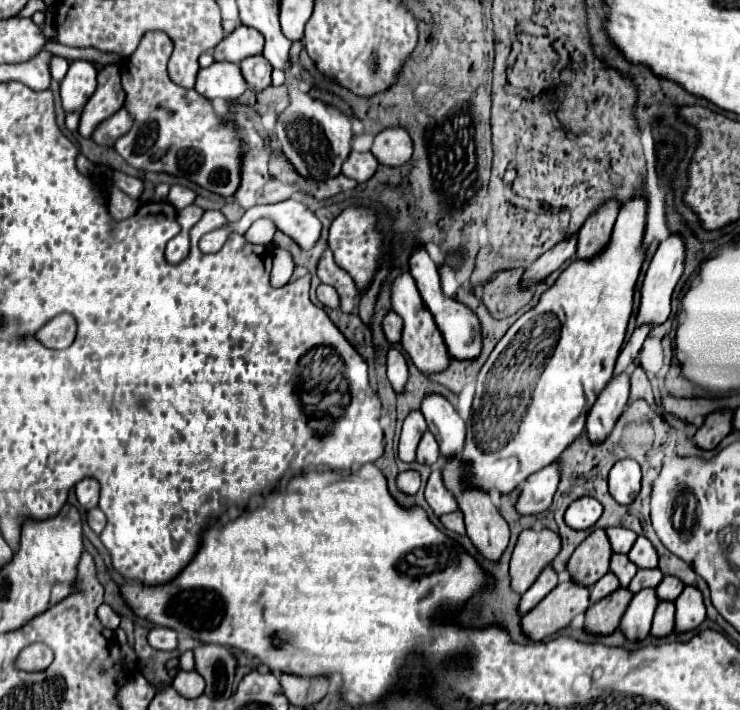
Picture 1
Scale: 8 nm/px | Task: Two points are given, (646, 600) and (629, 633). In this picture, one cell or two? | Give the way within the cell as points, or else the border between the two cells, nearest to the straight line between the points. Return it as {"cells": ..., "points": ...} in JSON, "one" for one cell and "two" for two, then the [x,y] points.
{"cells":"one","points":[[631,617]]}

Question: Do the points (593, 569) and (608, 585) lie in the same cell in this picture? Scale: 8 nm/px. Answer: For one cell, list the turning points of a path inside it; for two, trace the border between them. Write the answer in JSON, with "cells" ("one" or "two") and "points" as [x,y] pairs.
{"cells":"two","points":[[590,590],[595,585],[595,582],[598,582],[604,575],[606,575],[606,573],[609,572]]}

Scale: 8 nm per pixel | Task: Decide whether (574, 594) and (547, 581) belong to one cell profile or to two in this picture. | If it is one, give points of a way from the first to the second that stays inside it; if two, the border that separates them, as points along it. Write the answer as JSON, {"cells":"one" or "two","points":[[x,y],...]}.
{"cells":"two","points":[[522,616],[534,609],[559,584]]}

